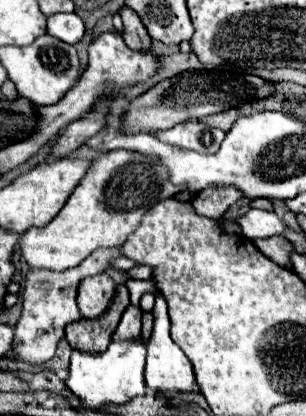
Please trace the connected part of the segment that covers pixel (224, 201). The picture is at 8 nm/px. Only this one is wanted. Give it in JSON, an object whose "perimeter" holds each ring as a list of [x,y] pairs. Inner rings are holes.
{"perimeter":[[[206,188],[204,192],[196,194],[190,204],[200,216],[212,218],[212,220],[222,220],[224,212],[238,202],[242,196],[236,192],[236,188]]]}

